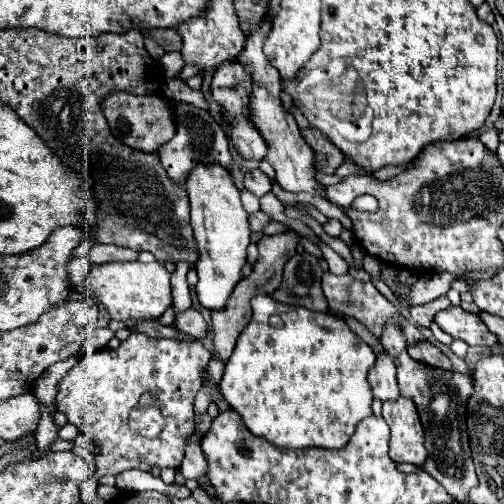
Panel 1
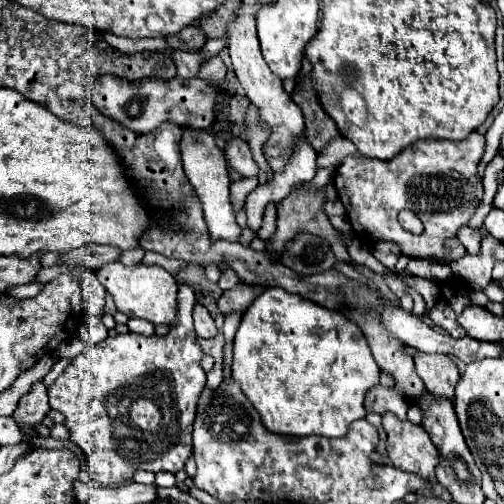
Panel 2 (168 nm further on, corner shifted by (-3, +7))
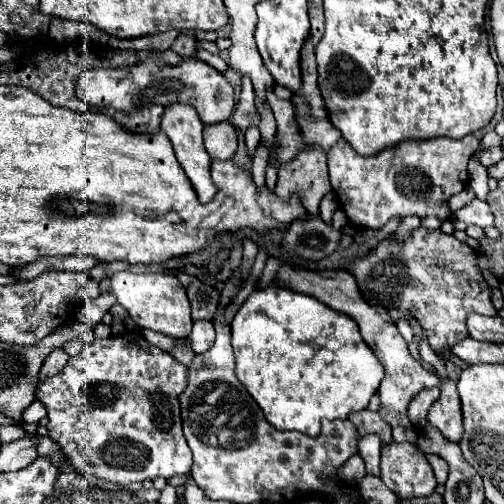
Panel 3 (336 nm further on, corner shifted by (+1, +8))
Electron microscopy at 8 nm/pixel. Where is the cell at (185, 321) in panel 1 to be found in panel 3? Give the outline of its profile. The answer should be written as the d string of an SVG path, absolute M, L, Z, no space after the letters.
M208 320L194 322L190 342L192 342L192 350L196 354L206 352L214 344L214 326L212 326L212 322L208 322Z

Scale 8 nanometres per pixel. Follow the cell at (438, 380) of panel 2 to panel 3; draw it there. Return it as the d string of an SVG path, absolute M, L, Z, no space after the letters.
M446 380L442 384L442 394L432 404L432 408L428 410L428 418L426 420L428 420L426 424L434 426L438 432L442 432L454 444L458 444L462 440L462 434L464 434L462 408L460 408L456 382Z

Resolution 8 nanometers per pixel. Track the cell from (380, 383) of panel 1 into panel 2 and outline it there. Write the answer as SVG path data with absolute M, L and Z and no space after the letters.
M374 385L366 393L364 405L368 411L376 411L380 415L392 411L398 419L406 419L408 413L408 401L400 393L396 393L394 387L384 387L384 385Z

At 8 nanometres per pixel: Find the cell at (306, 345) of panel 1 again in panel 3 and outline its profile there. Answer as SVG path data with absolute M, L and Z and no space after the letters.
M268 286L264 290L254 290L246 298L232 320L232 348L238 380L246 386L276 430L296 430L318 436L322 420L344 420L350 412L364 410L384 378L380 360L376 360L376 354L360 340L360 330L350 316L288 288Z

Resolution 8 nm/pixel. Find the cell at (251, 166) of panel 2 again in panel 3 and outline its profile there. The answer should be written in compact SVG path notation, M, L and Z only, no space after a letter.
M230 122L204 126L204 146L212 158L230 160L236 152L236 130Z

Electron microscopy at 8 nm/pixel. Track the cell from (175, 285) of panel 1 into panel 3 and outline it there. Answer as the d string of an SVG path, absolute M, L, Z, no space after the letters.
M124 332L124 334L118 334L118 336L108 336L108 338L94 338L90 344L86 344L76 356L70 356L68 358L68 364L54 376L46 378L38 392L36 392L36 398L44 404L46 412L48 412L48 436L60 444L64 456L80 470L80 472L86 472L86 474L92 474L96 478L102 478L102 480L112 480L112 482L118 482L122 486L130 486L130 484L138 484L138 482L144 482L144 480L154 480L158 476L162 478L172 478L172 476L178 476L178 474L188 474L190 468L192 468L192 452L184 440L184 434L182 434L182 420L180 420L180 404L178 404L178 394L184 392L188 384L188 368L180 362L176 362L168 352L152 346L150 342L146 342L146 338L140 334L140 332Z

